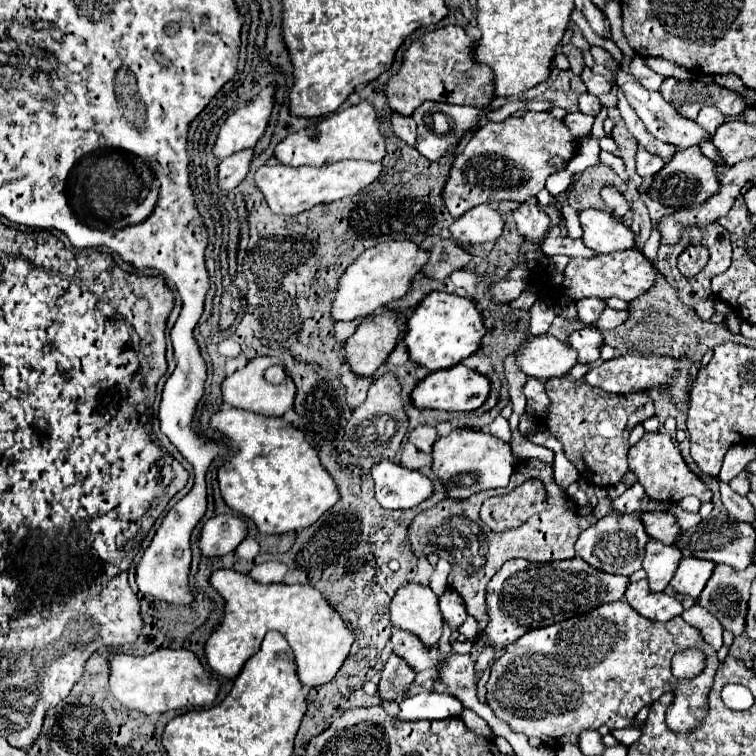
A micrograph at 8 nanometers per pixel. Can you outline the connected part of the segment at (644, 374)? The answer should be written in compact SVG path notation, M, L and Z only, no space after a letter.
M620 356L620 358L612 358L602 362L596 368L590 368L588 374L584 376L584 382L588 382L590 386L602 388L606 392L614 392L614 394L632 394L632 392L640 392L640 390L648 390L650 386L654 386L656 382L672 382L670 386L662 386L662 390L666 390L668 394L674 396L676 406L680 410L688 408L688 392L686 392L686 378L688 378L688 370L690 370L690 362L686 360L672 360L672 358L644 358L644 356Z

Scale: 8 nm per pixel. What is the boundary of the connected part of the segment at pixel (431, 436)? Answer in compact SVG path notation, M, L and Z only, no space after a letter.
M418 426L418 428L412 430L412 434L410 434L408 440L410 440L418 450L430 452L430 450L432 450L432 444L436 442L436 438L438 438L436 428L432 428L432 426Z

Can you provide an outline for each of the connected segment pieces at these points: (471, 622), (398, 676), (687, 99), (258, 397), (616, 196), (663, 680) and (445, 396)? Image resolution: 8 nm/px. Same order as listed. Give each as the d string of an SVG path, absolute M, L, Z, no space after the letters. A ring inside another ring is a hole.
M468 614L468 618L464 620L464 624L462 624L458 630L460 630L460 634L464 634L464 636L470 640L472 636L476 636L476 630L478 630L478 620L476 620L474 616L470 616L470 614Z
M392 654L382 670L382 678L378 684L378 694L382 700L396 700L398 696L404 696L410 682L414 680L416 672L396 654Z
M664 78L658 90L666 102L672 102L684 118L696 118L704 106L720 110L724 116L738 116L748 104L732 90L726 90L718 84L702 84L698 80L676 80Z
M260 356L250 360L242 370L236 370L232 376L228 376L222 382L222 398L226 404L234 406L234 408L242 408L242 410L250 410L262 416L282 416L284 412L292 410L294 406L294 392L296 386L292 382L290 376L284 378L284 382L280 384L270 384L264 380L264 370L270 368L272 364L278 364L278 358L268 358L268 356Z
M606 186L606 188L602 188L600 196L602 196L602 200L610 206L610 210L614 212L614 216L616 216L616 218L624 218L624 216L628 214L630 204L628 204L628 200L626 200L626 198L616 190L616 188Z
M620 600L598 606L596 610L570 618L568 622L532 630L518 642L510 644L500 660L496 660L492 666L490 680L486 684L488 706L494 710L496 718L504 720L512 728L512 732L520 732L528 738L536 736L548 748L556 750L562 744L578 744L578 736L584 730L598 730L600 726L620 730L630 726L642 706L652 704L664 692L674 690L676 698L666 712L666 724L672 732L692 732L700 726L700 722L704 722L704 716L708 714L708 690L712 690L718 666L720 662L716 652L704 642L698 628L692 628L680 616L668 622L652 622L640 618L640 614L636 614L624 600ZM688 648L698 648L706 654L706 668L694 678L680 680L672 674L670 662L676 652Z
M458 364L440 372L430 372L424 380L420 380L412 390L412 404L418 410L476 410L484 404L488 390L490 382L486 376Z

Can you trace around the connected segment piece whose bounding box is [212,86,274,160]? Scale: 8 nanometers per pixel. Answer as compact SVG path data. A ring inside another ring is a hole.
M272 86L264 88L252 104L236 110L226 118L212 150L216 160L224 160L234 152L252 148L258 142L258 138L268 126L272 110L272 92Z

